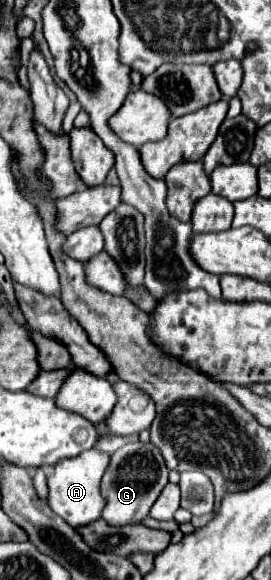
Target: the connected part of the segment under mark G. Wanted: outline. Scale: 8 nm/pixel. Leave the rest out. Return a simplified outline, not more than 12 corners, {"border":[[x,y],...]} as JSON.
{"border":[[154,444],[112,454],[102,476],[112,526],[142,522],[166,484]]}

